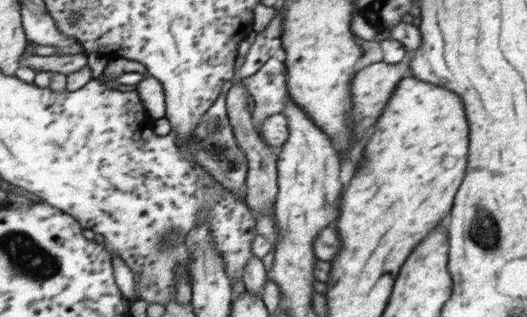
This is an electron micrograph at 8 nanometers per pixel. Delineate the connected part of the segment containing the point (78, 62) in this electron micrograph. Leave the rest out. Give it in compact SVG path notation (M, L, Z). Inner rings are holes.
M25 55L23 66L36 70L45 70L50 72L60 72L66 76L81 71L84 67L90 65L90 58L87 55L52 55L51 57L42 57L42 55Z

